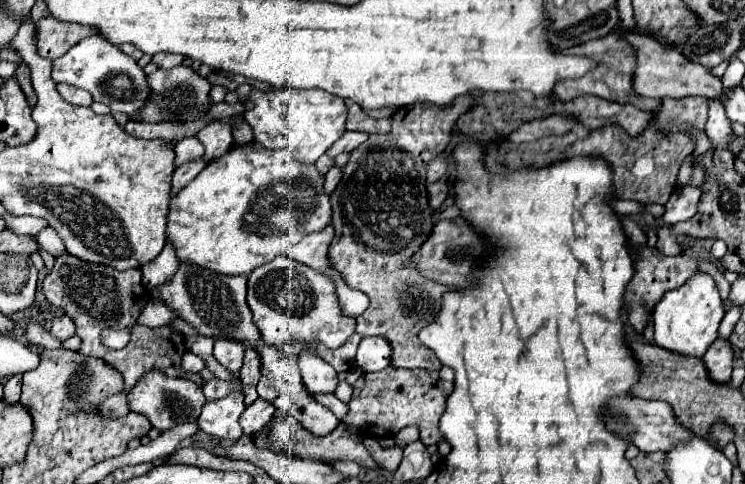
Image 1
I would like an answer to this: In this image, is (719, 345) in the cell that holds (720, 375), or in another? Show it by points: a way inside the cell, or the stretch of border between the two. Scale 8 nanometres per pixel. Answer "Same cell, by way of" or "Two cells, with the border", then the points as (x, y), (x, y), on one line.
Same cell, by way of (725, 347)

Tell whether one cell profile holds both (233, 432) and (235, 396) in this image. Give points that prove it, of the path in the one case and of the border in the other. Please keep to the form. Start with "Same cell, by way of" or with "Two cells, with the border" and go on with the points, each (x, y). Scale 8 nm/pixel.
Same cell, by way of (232, 423), (237, 407)

